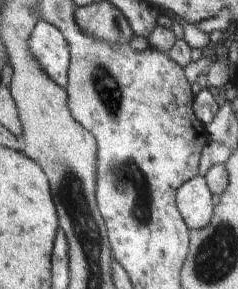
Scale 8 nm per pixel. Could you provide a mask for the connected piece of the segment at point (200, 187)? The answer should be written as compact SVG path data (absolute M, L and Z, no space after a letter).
M199 175L185 182L177 192L177 205L190 230L202 230L215 213L214 193L207 180Z

